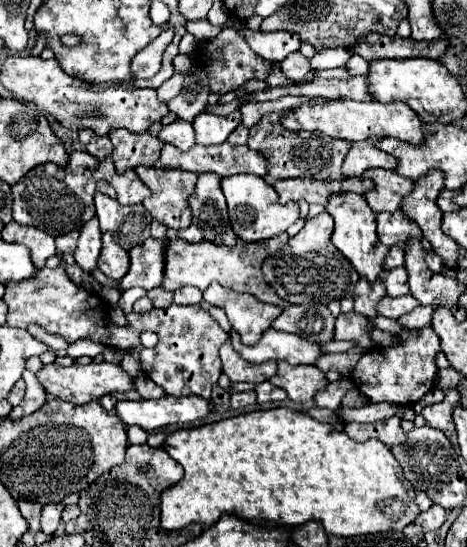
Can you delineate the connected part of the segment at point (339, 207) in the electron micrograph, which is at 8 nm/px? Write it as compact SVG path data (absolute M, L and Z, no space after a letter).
M337 194L335 198L331 198L331 202L327 202L325 210L335 220L335 230L331 238L333 246L353 264L361 278L367 278L367 282L375 282L383 272L383 260L389 250L385 244L379 242L377 236L377 214L369 210L369 204L359 194Z

